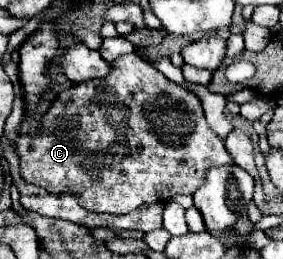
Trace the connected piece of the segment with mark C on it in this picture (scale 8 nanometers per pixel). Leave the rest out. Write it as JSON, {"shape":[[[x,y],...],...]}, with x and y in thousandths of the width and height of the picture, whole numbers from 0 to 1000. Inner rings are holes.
{"shape":[[[484,205],[399,236],[399,274],[378,297],[322,305],[223,351],[145,459],[145,498],[117,521],[81,514],[60,529],[60,591],[74,614],[74,683],[95,707],[180,745],[272,745],[300,807],[406,830],[442,830],[555,776],[583,784],[611,753],[675,753],[717,714],[724,668],[746,645],[823,637],[788,537],[731,483],[703,375],[597,313]]]}

